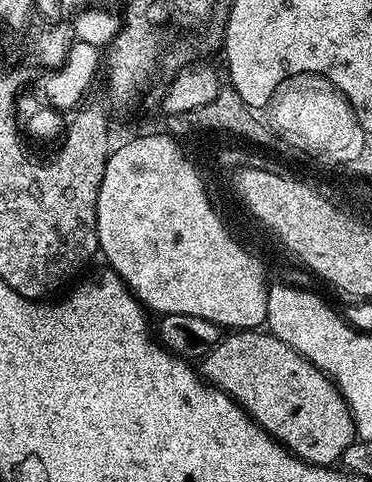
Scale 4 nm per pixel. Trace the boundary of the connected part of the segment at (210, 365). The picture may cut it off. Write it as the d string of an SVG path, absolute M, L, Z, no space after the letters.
M262 330L231 331L223 335L221 342L207 356L201 357L200 364L200 375L205 383L230 395L234 403L249 412L251 418L269 436L274 437L279 444L307 464L337 465L346 447L356 439L350 408L346 405L346 399L339 394L333 380L325 376L315 364L308 362L308 358L292 350L273 334Z

